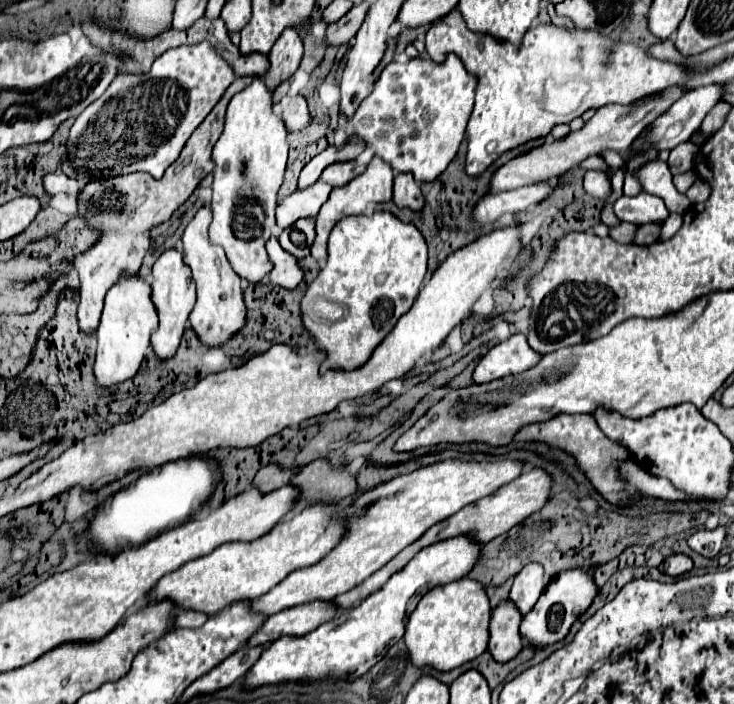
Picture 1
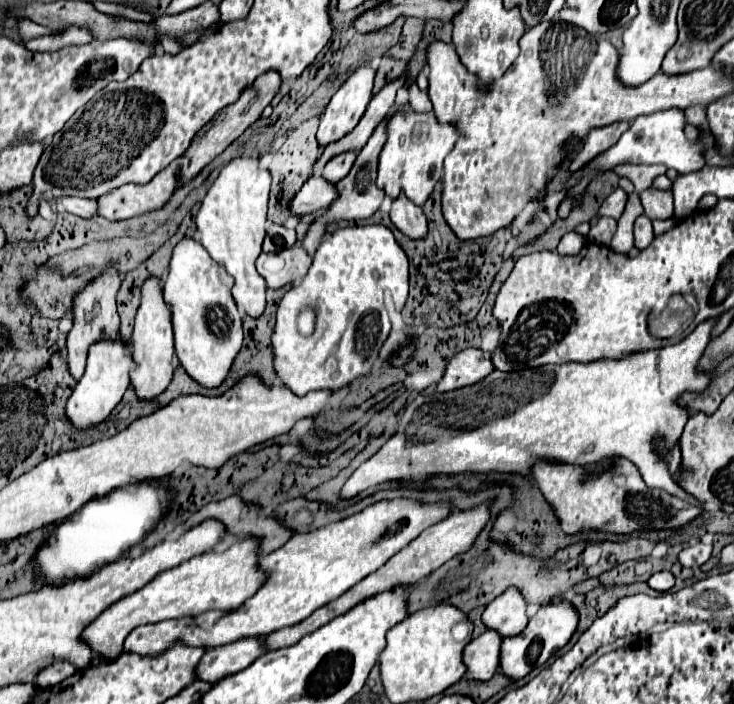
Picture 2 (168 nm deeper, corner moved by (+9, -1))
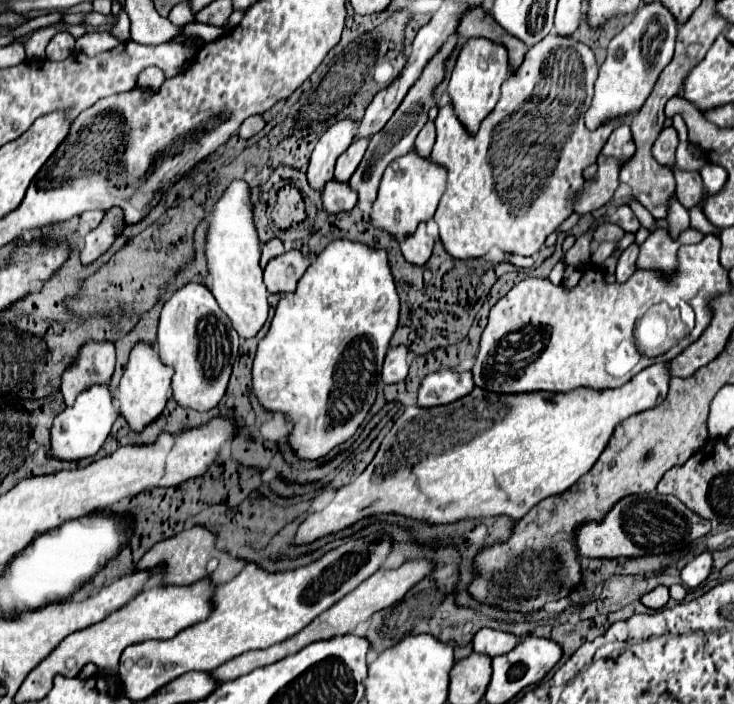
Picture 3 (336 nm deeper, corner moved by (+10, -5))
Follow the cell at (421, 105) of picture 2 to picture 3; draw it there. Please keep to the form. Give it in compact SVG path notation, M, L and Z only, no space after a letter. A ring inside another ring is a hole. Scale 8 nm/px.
M426 122L426 126L420 130L418 138L416 138L416 154L422 156L422 158L428 158L430 150L434 146L434 122Z

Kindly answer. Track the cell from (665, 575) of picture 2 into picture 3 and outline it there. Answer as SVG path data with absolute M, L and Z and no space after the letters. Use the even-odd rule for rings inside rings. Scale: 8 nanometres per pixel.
M658 586L656 590L652 590L652 592L644 594L644 596L640 598L640 602L642 602L646 608L660 610L660 608L664 608L664 606L666 606L668 598L670 598L670 596L668 596L668 588L664 588L664 586Z

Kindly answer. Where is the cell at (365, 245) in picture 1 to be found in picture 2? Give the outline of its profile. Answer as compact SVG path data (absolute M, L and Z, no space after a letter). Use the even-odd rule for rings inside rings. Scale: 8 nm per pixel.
M381 224L365 226L345 226L335 230L329 238L323 240L315 252L313 264L299 286L291 288L277 310L275 334L271 338L275 354L275 370L285 386L289 386L297 396L305 396L311 390L339 390L349 386L349 382L369 374L379 358L379 348L389 336L391 310L401 310L409 292L409 258L399 242L393 238L393 232ZM301 306L317 308L317 324L311 336L303 336L297 330L297 314ZM357 342L365 350L357 350Z

